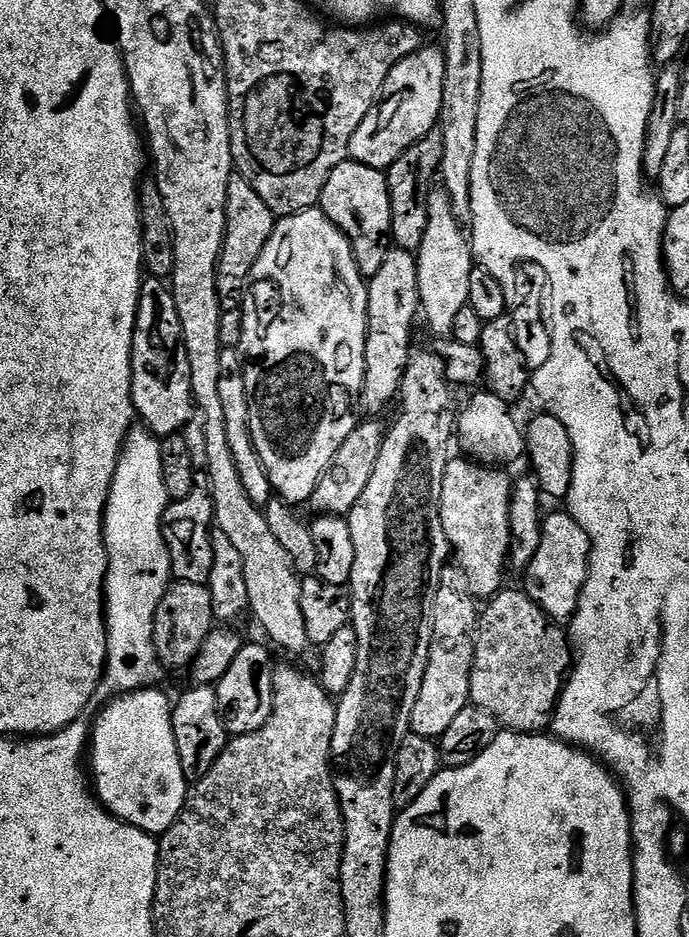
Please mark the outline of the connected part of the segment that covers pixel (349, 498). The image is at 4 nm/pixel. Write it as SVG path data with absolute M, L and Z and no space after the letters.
M376 418L361 419L357 428L350 430L350 438L346 438L346 442L338 446L338 454L334 454L332 467L322 474L310 501L310 508L313 508L316 514L347 517L348 511L356 505L358 498L362 498L362 490L366 490L366 485L370 483L370 474L374 474L378 454L382 454L386 428L379 422Z

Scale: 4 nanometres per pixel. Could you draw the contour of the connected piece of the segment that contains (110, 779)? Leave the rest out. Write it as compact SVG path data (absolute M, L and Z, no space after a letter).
M155 687L142 688L138 692L113 699L109 703L112 705L97 718L96 728L94 724L90 732L90 776L94 781L95 791L108 792L107 807L122 814L123 819L129 822L137 819L136 812L179 813L184 805L184 796L181 794L187 793L190 787L189 781L182 774L182 762L178 758L178 746L174 742L173 705L170 700L168 704L167 698L156 691L160 690Z

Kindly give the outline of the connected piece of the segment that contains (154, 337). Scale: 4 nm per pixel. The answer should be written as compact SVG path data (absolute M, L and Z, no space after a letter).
M148 278L140 286L140 305L132 343L132 404L137 417L153 436L177 435L194 416L190 362L182 338L182 322L174 306L171 287Z

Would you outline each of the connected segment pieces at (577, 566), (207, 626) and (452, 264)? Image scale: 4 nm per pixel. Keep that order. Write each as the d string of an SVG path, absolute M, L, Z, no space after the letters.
M567 510L552 512L543 517L540 525L540 541L528 567L523 569L523 591L528 593L549 618L554 622L568 622L576 614L576 607L588 577L588 559L592 553L590 538L582 526Z
M185 580L169 583L162 602L158 602L154 618L154 650L160 660L161 669L187 669L198 650L202 650L202 642L206 642L206 638L214 630L214 621L214 609L207 584L195 584Z
M434 190L428 203L426 238L422 238L420 251L415 253L418 266L418 290L422 305L423 319L428 319L428 328L437 338L448 338L454 330L454 318L458 310L466 307L470 290L470 274L474 267L474 257L469 237L457 220L447 192Z

